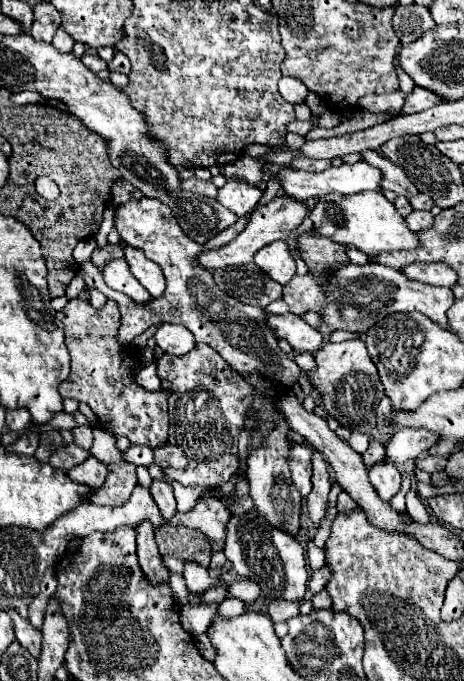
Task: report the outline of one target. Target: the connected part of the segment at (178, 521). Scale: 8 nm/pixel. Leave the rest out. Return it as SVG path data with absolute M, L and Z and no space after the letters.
M200 500L198 510L172 516L168 524L198 528L210 540L212 552L220 552L224 548L224 524L228 522L228 508L220 504L220 500Z

